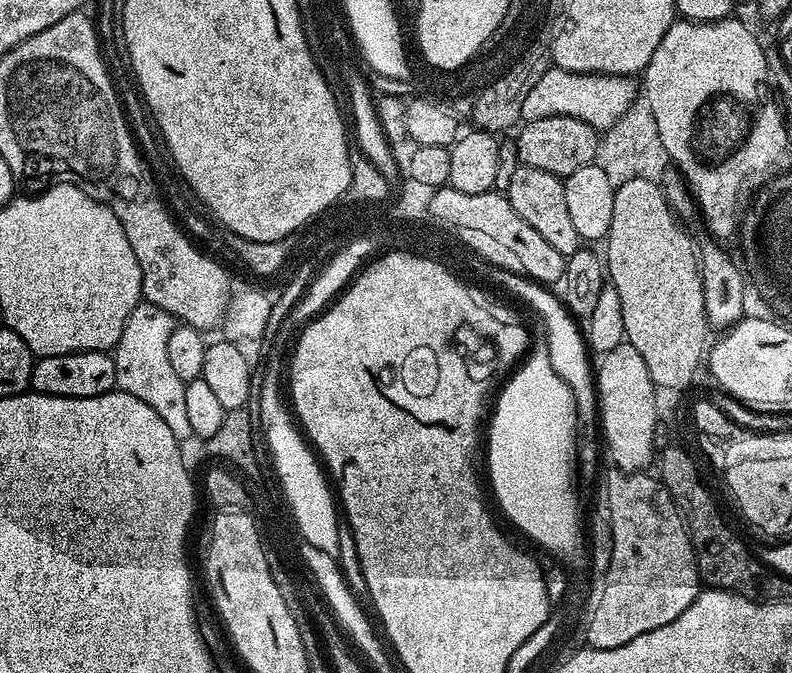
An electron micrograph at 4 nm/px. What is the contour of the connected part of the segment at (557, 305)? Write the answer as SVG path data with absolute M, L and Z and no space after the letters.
M492 268L488 276L500 288L505 288L512 296L517 296L524 304L529 304L538 315L544 319L544 328L548 331L548 352L546 359L562 378L562 381L573 392L577 406L578 431L578 460L581 465L588 464L595 458L596 452L592 449L592 439L598 436L598 397L596 394L596 378L593 361L588 361L590 349L586 343L585 333L574 319L571 312L564 307L564 303L554 295L545 285L528 279L519 271L507 272L504 268Z

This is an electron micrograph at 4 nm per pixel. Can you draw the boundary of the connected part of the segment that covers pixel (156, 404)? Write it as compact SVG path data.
M141 302L127 319L126 330L114 349L113 360L117 389L146 402L166 422L176 440L186 442L193 437L190 421L187 420L186 382L171 368L167 357L167 343L175 327L175 317L160 307Z

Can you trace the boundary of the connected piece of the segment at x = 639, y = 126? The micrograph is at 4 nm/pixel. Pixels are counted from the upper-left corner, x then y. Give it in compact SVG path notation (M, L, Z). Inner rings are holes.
M633 100L626 114L600 136L598 163L613 186L630 182L632 178L659 181L669 171L670 161L662 146L662 138L658 138L658 122L654 122L654 110L650 110L647 100Z

